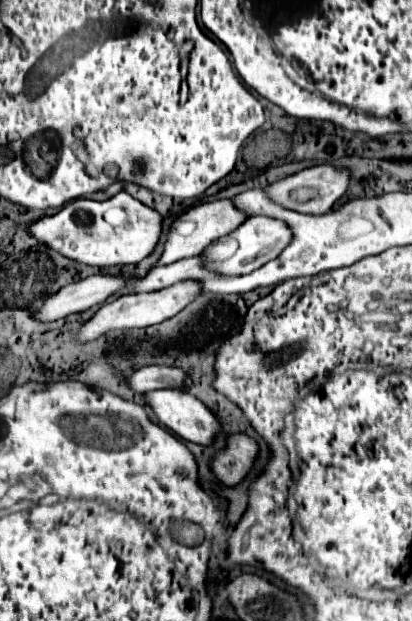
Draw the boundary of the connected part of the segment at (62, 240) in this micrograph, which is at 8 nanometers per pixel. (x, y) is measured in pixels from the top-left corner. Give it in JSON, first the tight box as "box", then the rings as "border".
{"box":[28,193,162,267],"border":[[[118,193],[106,201],[92,199],[76,199],[64,205],[54,215],[46,215],[28,227],[28,233],[48,245],[50,249],[70,257],[78,263],[92,267],[112,267],[112,265],[136,265],[146,255],[152,253],[160,239],[162,217],[132,199],[128,193]]]}

